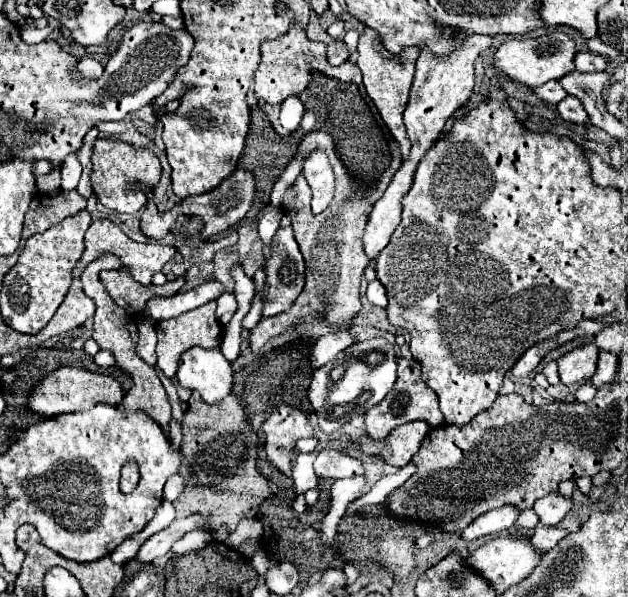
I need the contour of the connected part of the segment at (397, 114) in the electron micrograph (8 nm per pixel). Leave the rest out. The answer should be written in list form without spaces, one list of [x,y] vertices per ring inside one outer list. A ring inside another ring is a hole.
[[[365,28],[365,32],[361,34],[359,38],[359,46],[357,46],[357,52],[359,52],[359,58],[357,58],[357,66],[363,74],[363,84],[365,84],[365,92],[367,96],[373,100],[373,104],[377,106],[379,114],[381,114],[381,120],[387,124],[391,136],[395,138],[395,142],[399,142],[399,152],[401,152],[401,160],[405,160],[409,156],[409,140],[405,136],[405,126],[403,126],[403,110],[405,110],[405,104],[407,104],[407,98],[409,98],[409,88],[411,88],[411,82],[413,82],[413,74],[415,74],[415,62],[417,62],[417,56],[419,56],[419,50],[405,50],[405,54],[397,56],[397,58],[383,58],[381,52],[377,50],[377,46],[381,46],[381,40],[379,36],[375,34],[375,30],[371,28]]]

